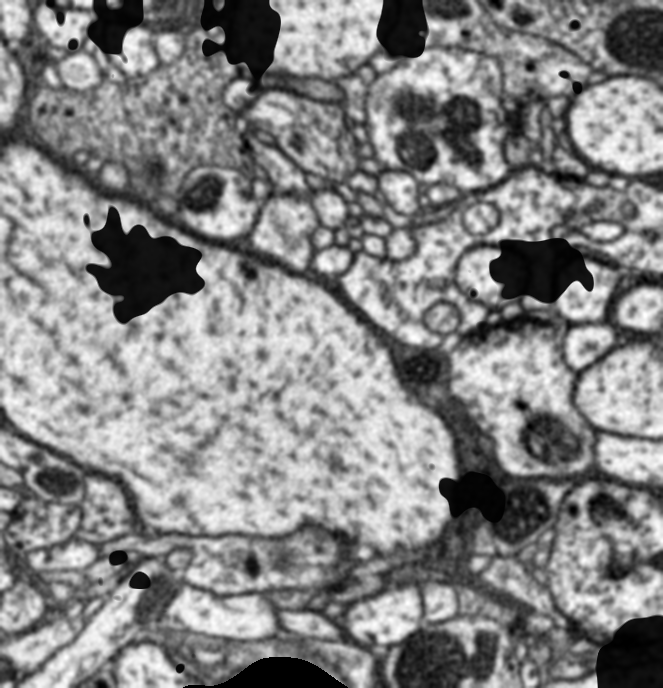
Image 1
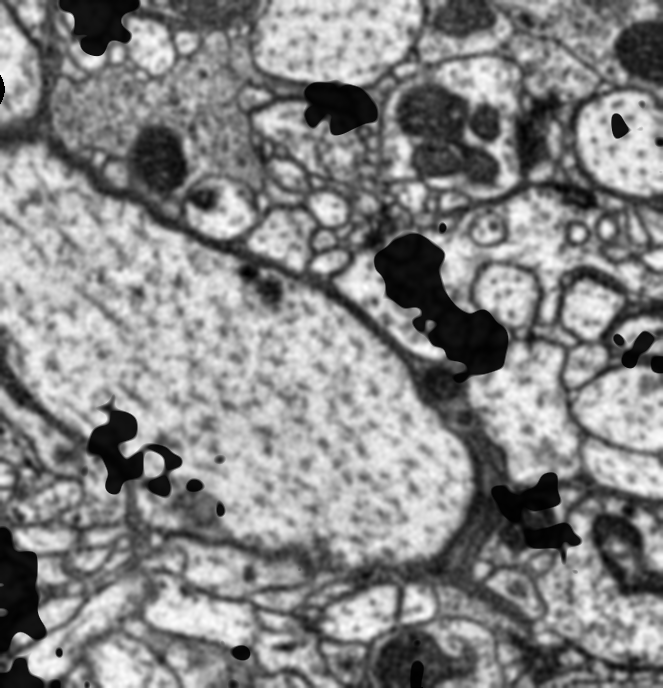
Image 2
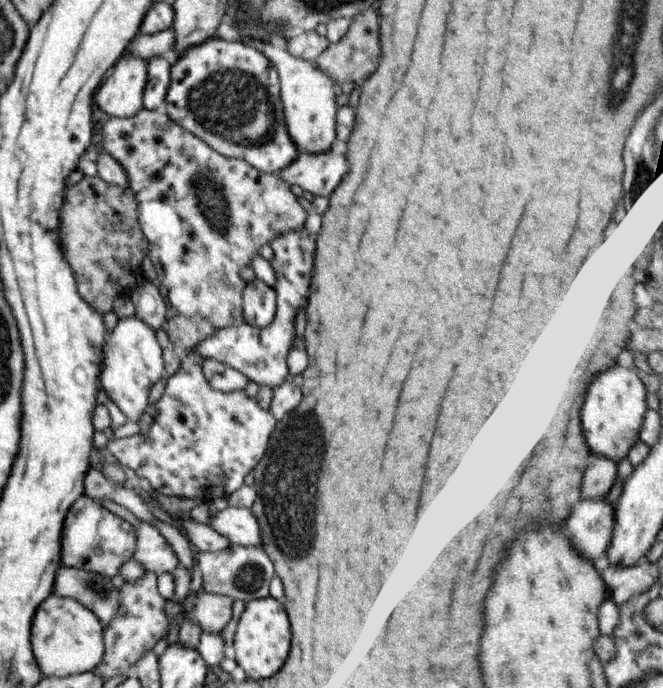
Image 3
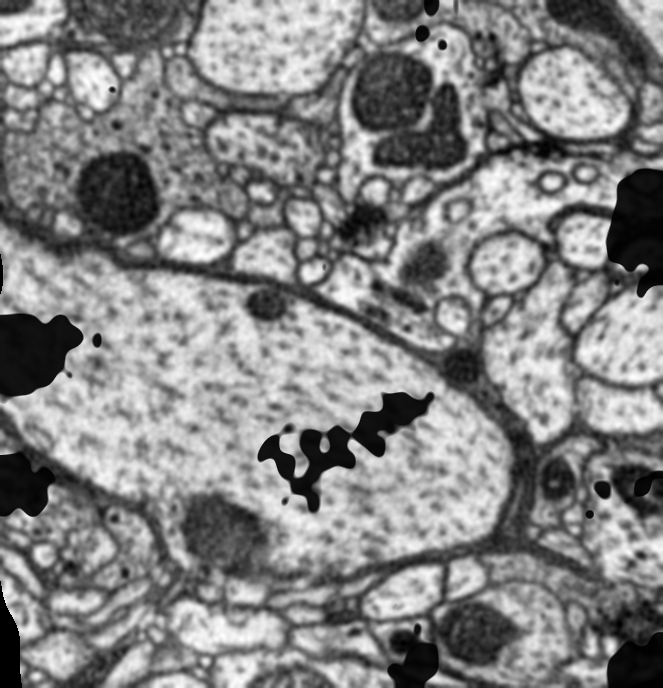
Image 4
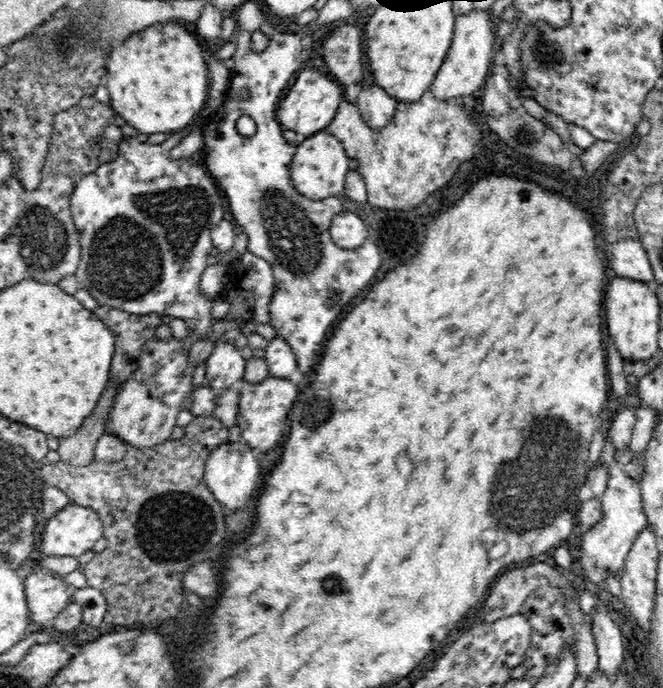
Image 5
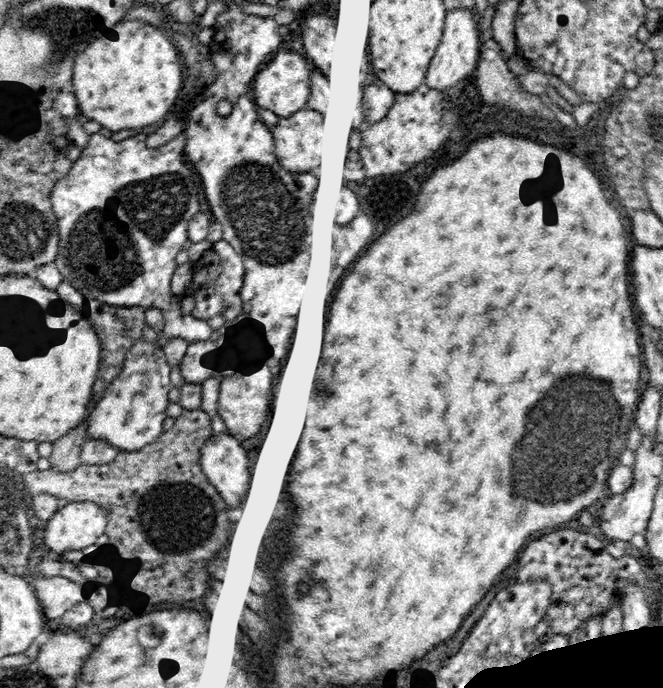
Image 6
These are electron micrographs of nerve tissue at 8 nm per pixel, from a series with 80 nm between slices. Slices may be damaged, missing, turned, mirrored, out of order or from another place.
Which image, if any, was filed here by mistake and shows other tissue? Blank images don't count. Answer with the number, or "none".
3

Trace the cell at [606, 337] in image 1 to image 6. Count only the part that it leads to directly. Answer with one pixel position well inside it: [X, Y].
[377, 99]

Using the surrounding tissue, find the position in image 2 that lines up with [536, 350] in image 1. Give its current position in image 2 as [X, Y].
[538, 365]

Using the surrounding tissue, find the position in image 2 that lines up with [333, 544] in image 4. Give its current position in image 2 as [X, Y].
[297, 550]

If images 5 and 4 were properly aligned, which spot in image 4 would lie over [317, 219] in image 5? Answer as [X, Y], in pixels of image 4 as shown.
[453, 283]

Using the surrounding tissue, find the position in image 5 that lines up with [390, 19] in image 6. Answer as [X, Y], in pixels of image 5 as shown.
[394, 23]

